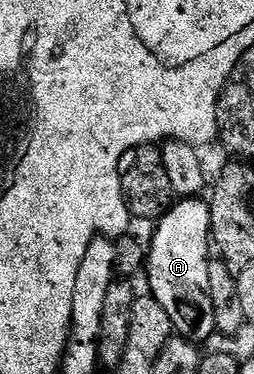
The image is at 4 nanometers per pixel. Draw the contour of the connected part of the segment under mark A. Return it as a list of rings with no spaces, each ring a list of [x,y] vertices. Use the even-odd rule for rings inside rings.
[[[180,199],[159,218],[152,245],[146,249],[146,278],[151,296],[166,307],[173,330],[187,341],[201,343],[214,337],[214,302],[210,299],[210,234],[212,210],[204,199]]]

